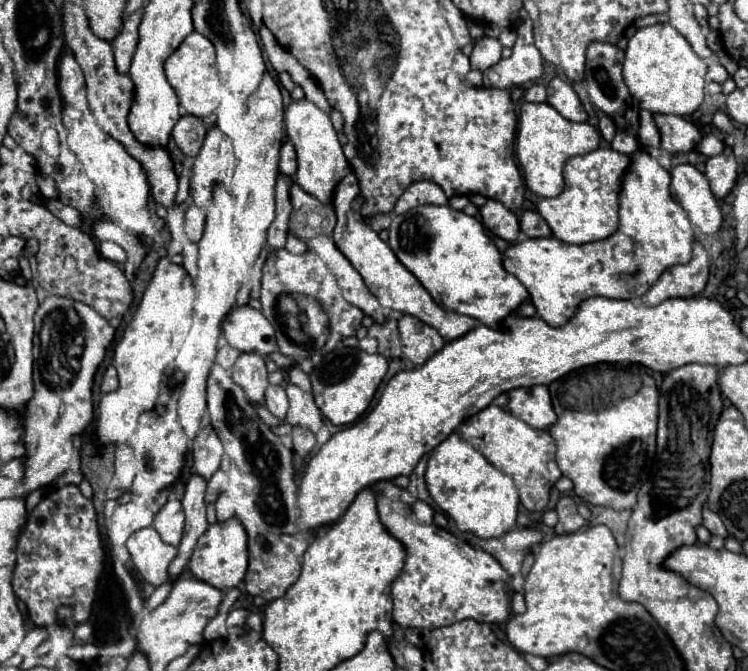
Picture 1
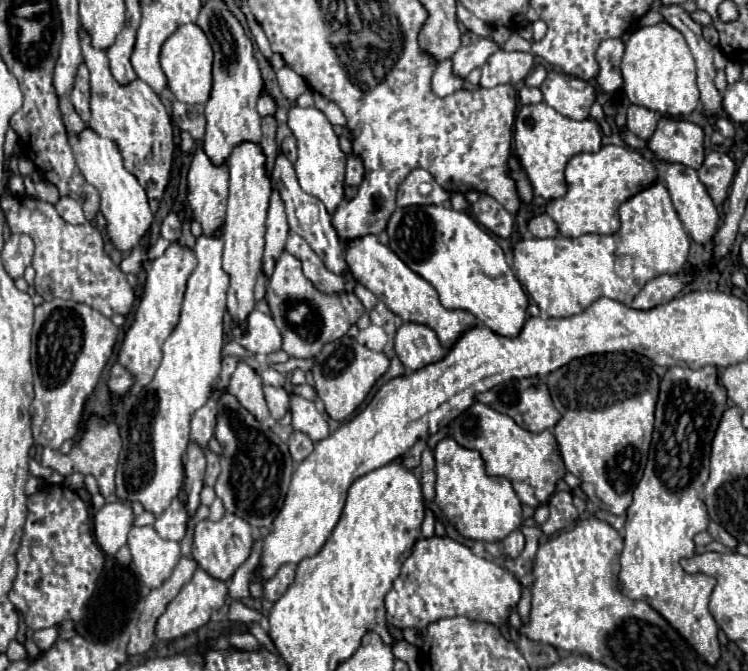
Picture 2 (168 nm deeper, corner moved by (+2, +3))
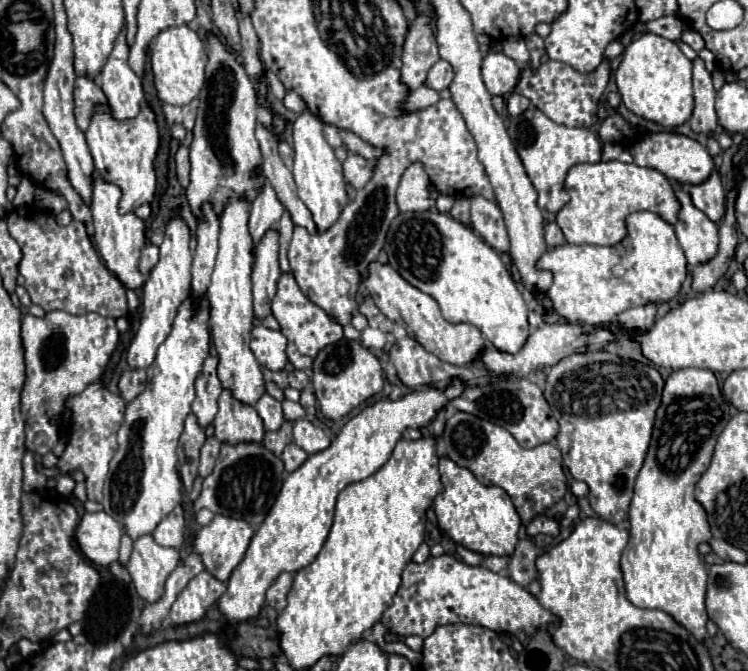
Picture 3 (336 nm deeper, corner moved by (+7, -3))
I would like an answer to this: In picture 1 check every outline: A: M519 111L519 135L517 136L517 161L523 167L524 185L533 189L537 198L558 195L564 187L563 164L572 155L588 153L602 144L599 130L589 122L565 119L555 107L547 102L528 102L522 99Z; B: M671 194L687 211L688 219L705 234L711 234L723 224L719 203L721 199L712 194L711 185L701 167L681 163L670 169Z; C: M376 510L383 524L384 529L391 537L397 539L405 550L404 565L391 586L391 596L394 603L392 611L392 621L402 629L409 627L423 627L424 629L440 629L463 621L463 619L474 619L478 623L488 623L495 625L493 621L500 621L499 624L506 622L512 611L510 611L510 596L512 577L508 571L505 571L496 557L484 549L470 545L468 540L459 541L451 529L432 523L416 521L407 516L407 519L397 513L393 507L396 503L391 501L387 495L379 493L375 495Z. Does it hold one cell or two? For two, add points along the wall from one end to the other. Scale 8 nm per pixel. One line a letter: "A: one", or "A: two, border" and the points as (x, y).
A: one
B: one
C: one

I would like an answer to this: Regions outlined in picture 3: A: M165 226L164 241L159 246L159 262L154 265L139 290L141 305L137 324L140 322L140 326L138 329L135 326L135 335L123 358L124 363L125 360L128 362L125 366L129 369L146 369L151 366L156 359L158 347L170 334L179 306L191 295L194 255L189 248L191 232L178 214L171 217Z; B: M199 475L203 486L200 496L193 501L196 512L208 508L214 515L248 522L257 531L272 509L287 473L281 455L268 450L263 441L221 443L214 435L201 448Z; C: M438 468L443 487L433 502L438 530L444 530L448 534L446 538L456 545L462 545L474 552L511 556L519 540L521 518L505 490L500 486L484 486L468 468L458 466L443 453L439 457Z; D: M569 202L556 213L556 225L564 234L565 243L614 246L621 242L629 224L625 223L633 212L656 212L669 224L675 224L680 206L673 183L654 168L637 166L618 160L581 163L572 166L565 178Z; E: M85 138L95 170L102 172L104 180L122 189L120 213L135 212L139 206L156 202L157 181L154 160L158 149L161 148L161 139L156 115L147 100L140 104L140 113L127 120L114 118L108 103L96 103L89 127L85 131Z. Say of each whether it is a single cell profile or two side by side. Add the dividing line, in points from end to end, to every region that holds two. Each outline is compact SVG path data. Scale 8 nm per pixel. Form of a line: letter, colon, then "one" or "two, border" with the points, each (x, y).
A: one
B: two, border (221, 443), (213, 468), (202, 478)
C: one
D: one
E: one

